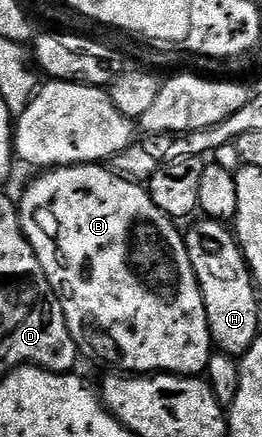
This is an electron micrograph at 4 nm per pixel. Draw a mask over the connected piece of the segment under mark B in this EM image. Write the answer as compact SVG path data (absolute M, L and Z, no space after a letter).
M103 164L95 165L63 165L61 169L50 169L36 175L28 185L28 190L18 197L18 212L20 226L24 238L30 243L46 279L52 284L58 294L58 300L66 323L71 328L72 337L76 341L77 350L85 358L91 353L100 353L100 363L121 365L123 372L128 375L151 375L154 373L178 373L182 377L195 377L203 374L208 368L208 360L214 352L210 327L206 319L206 307L202 299L202 291L198 287L198 279L194 275L194 267L190 263L190 255L186 251L184 233L176 230L177 222L154 203L154 199L141 182L121 177L111 168Z

